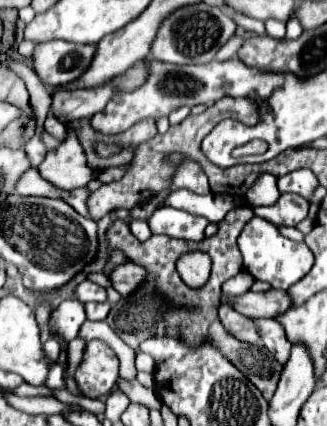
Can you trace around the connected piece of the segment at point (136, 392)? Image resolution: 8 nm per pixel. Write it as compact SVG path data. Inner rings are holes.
M117 379L117 387L129 395L129 399L133 403L145 403L147 407L151 409L161 409L161 401L155 397L155 391L153 389L145 389L137 379L131 379L131 381L125 381L125 379Z

